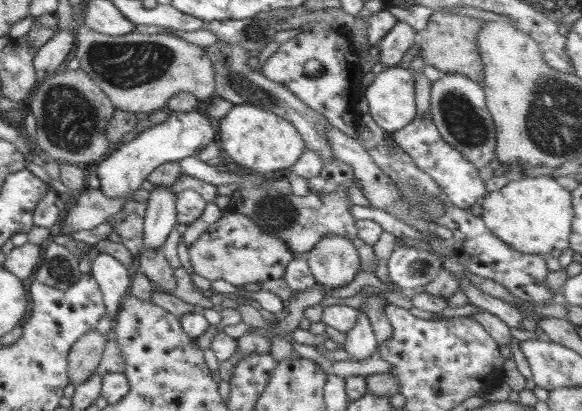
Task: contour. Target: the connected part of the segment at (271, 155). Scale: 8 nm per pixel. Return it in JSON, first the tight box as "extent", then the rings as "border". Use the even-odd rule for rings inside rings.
{"extent":[216,105,306,176],"border":[[[233,105],[230,112],[217,122],[219,126],[216,128],[220,131],[218,140],[222,143],[222,149],[236,163],[261,171],[267,176],[287,172],[306,147],[304,139],[290,121],[256,106]]]}

